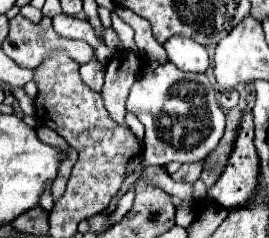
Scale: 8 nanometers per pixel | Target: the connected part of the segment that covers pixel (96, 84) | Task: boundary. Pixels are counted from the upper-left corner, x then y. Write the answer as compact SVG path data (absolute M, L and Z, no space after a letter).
M91 60L91 62L87 62L87 64L81 64L79 74L81 74L81 80L83 80L83 84L85 84L87 88L91 88L91 90L95 90L95 92L101 92L105 70L103 70L103 64L101 64L99 60Z

